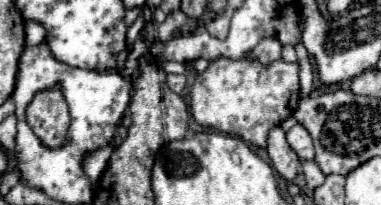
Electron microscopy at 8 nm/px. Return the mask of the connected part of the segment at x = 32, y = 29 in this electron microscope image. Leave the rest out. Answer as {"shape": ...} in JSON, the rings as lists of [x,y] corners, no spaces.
{"shape":[[[32,22],[26,24],[26,46],[36,46],[44,42],[44,38],[46,38],[46,32],[44,28],[40,28],[40,24],[32,24]]]}

